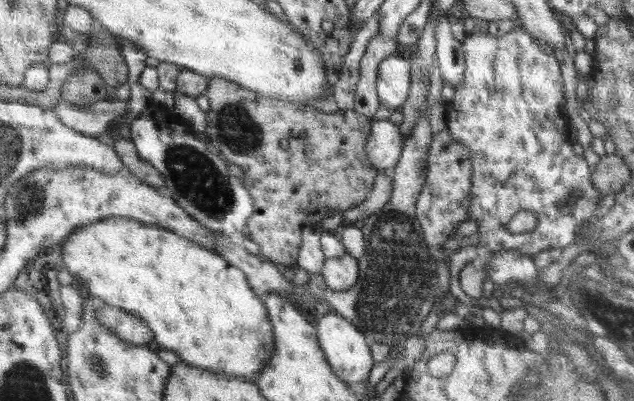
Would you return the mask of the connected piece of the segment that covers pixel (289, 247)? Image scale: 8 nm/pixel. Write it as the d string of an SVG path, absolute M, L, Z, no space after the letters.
M225 77L212 78L208 94L211 99L211 110L207 112L211 143L231 164L243 170L241 181L255 205L255 211L243 228L243 235L260 245L263 259L286 272L298 259L303 227L318 227L329 211L352 209L363 203L371 192L373 180L379 173L367 153L372 121L354 109L324 113L313 106L263 97Z

